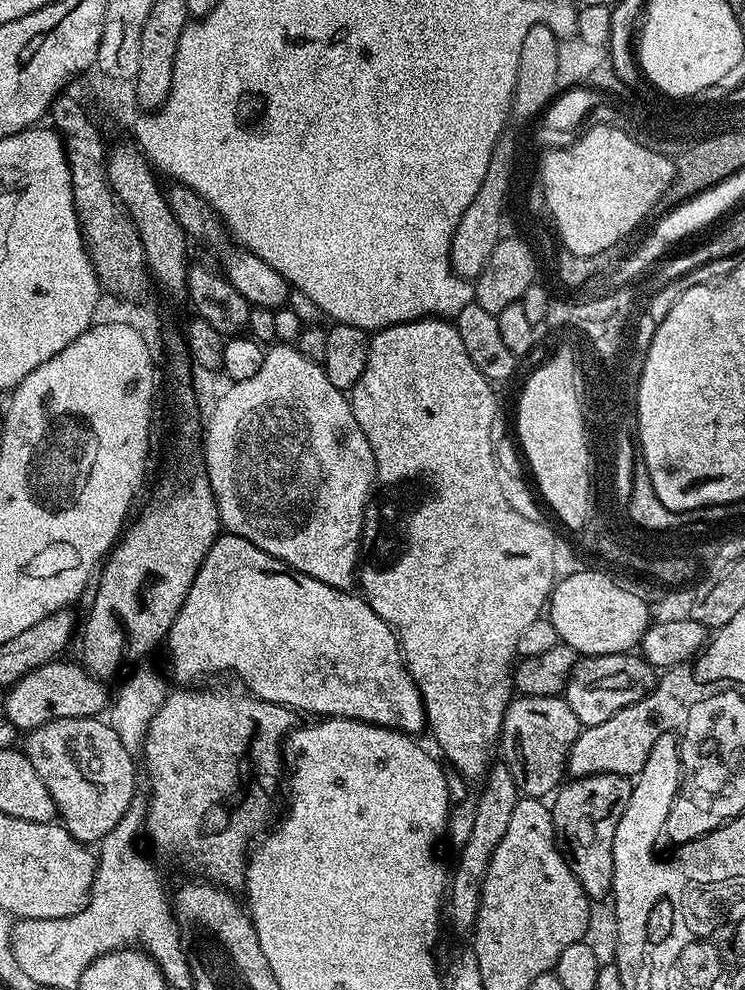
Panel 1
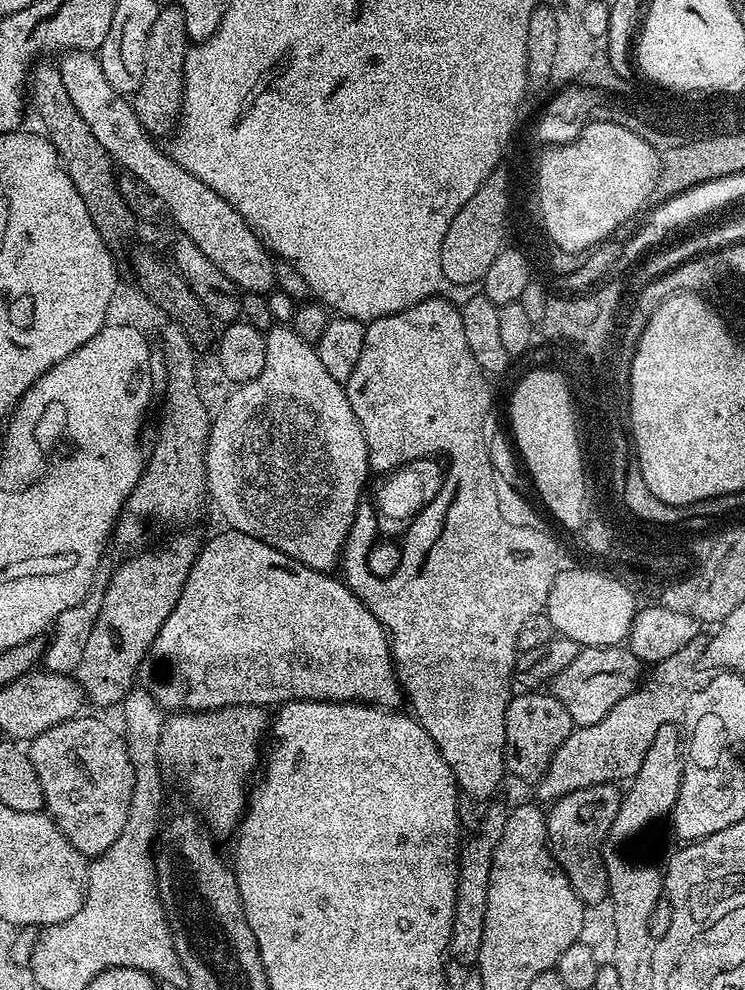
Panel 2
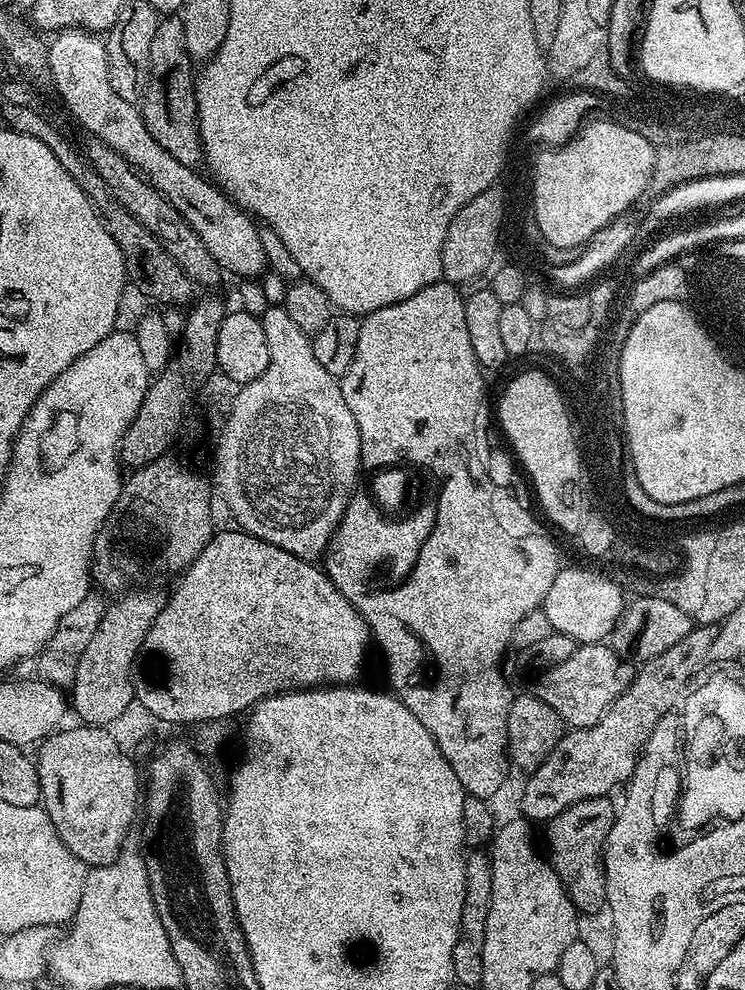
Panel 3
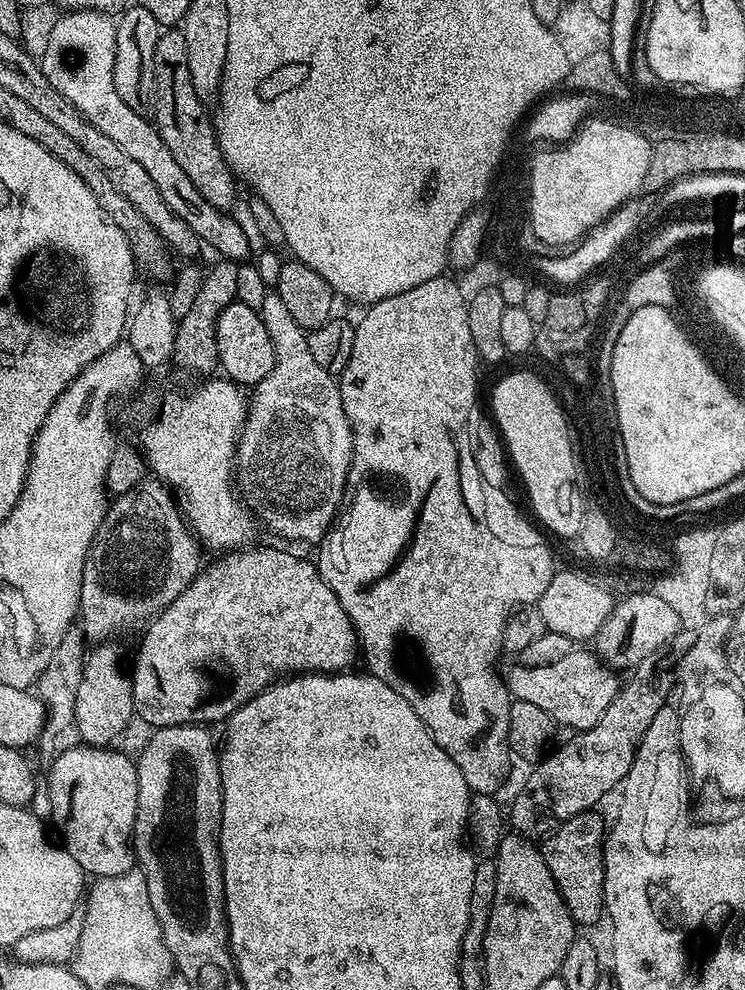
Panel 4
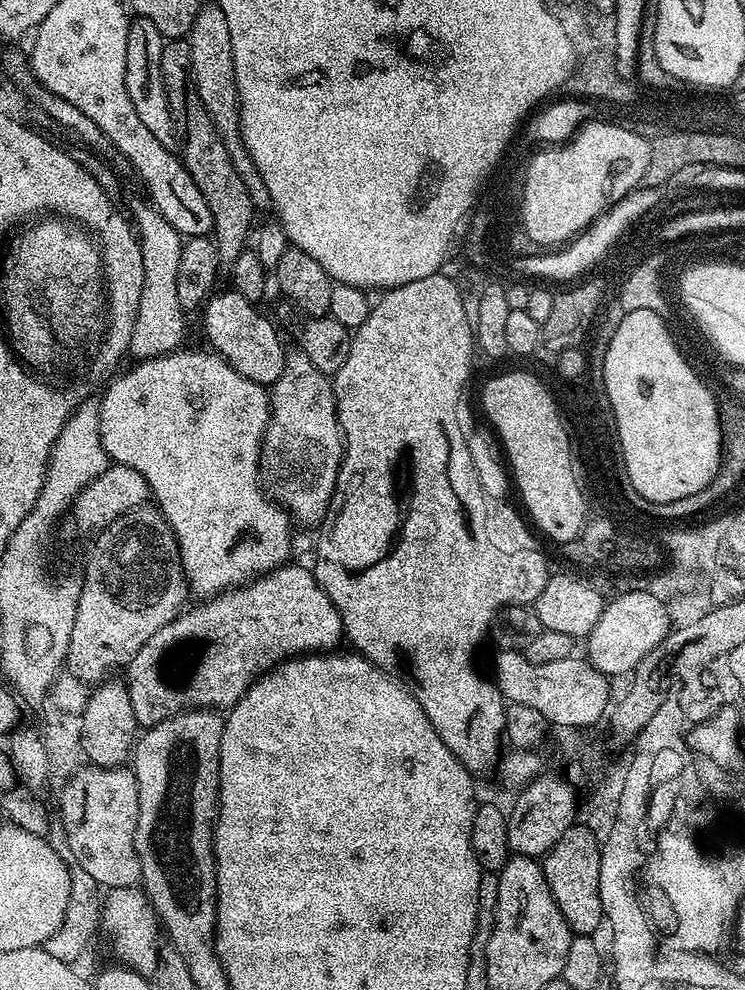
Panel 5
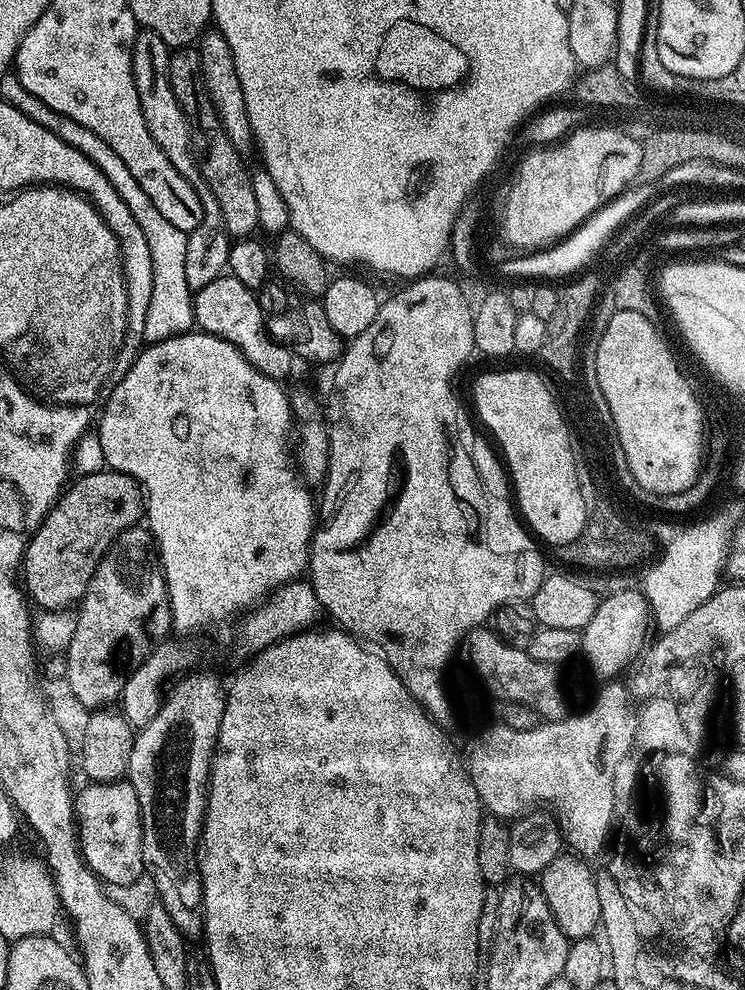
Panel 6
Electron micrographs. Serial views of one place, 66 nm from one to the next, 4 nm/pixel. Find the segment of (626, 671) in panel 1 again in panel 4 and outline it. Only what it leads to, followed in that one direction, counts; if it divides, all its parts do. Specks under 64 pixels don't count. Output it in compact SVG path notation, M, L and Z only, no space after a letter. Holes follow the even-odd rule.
M574 650L566 654L558 662L551 666L530 666L516 662L507 673L503 673L502 679L508 688L508 695L513 701L521 700L538 706L549 715L557 725L565 724L576 732L585 732L602 714L606 714L606 706L614 702L614 698L620 692L622 680L613 669L609 668L595 651L580 652Z

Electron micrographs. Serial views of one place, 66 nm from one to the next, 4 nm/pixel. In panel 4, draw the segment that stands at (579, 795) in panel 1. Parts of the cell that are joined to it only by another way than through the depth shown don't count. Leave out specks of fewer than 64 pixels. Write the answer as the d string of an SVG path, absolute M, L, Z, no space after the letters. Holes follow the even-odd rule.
M589 810L574 818L564 820L556 825L554 831L542 844L544 861L558 886L558 894L562 894L562 902L566 906L566 910L570 910L570 918L578 926L589 926L606 915L604 911L604 837L606 824L600 821L598 813L599 811Z

